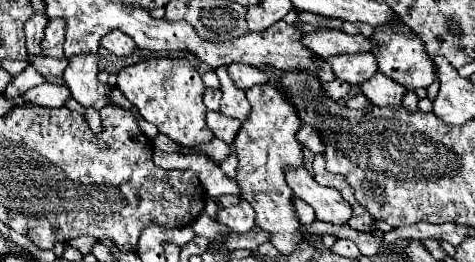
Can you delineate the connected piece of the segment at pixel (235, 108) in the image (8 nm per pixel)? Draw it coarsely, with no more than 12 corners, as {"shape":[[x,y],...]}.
{"shape":[[227,67],[215,69],[223,93],[221,113],[245,123],[251,105],[235,89]]}

